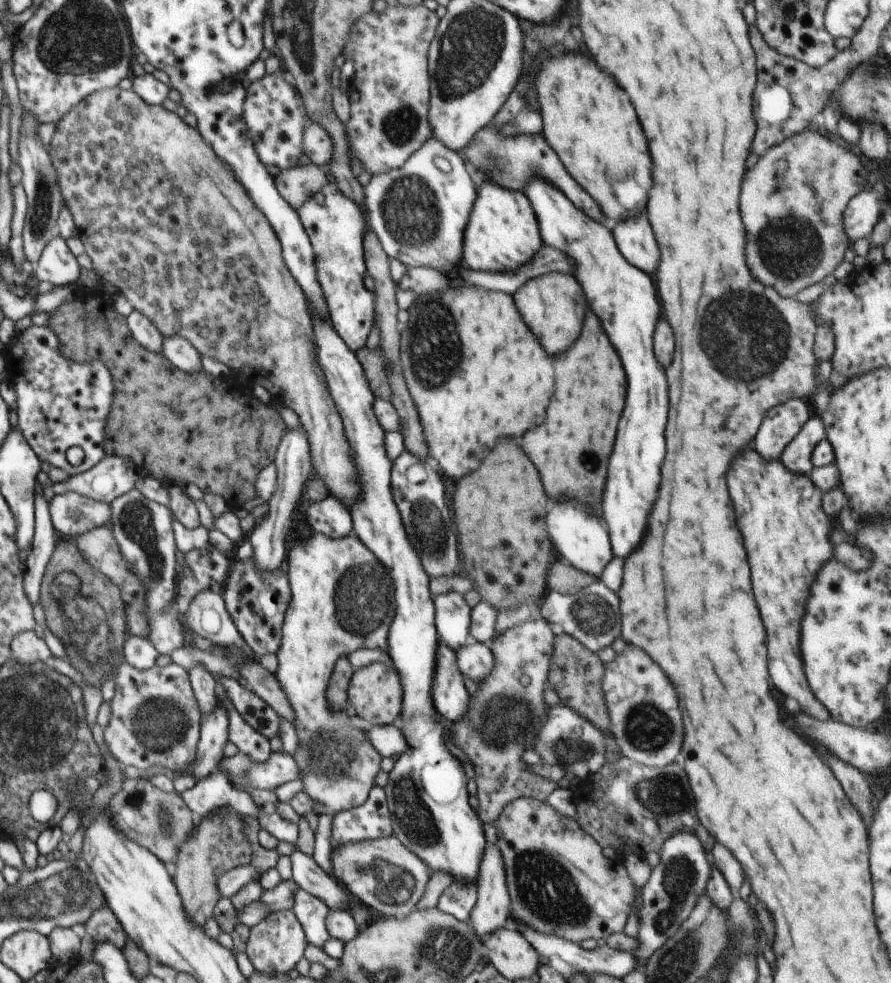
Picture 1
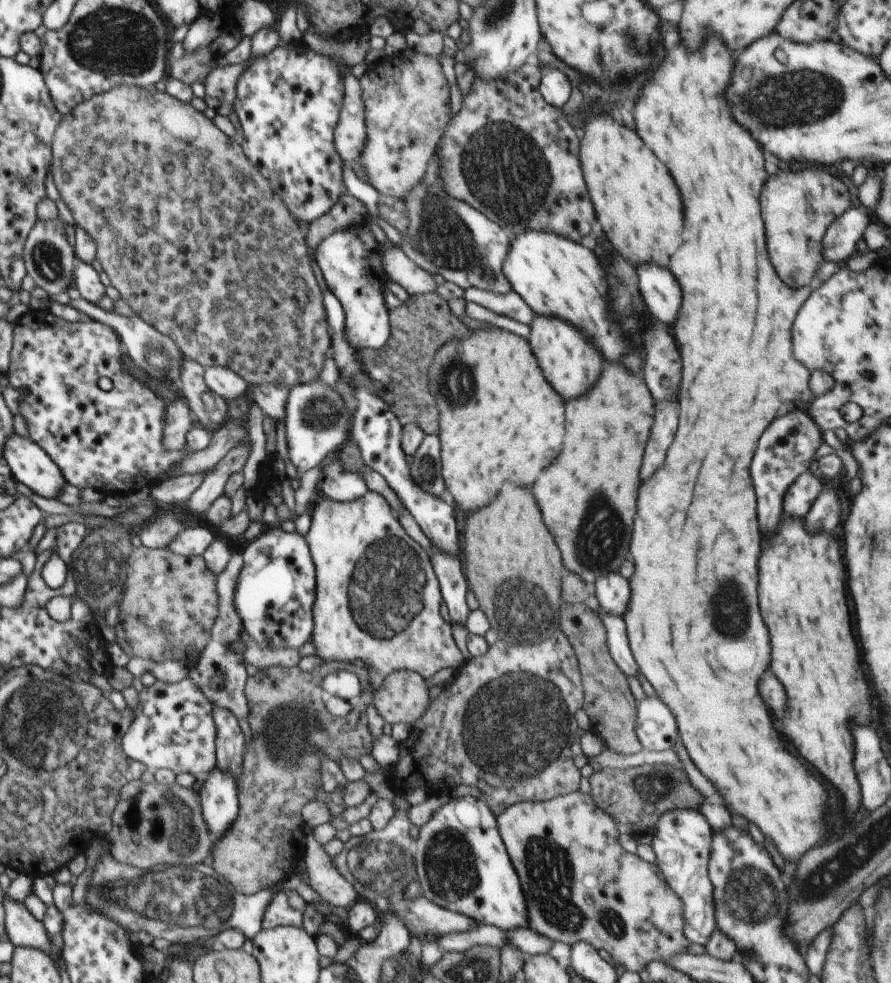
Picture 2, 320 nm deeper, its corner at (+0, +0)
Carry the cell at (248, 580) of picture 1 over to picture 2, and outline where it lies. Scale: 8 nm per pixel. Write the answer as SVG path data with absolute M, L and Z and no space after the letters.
M277 524L265 528L254 540L248 542L241 555L243 565L233 601L242 619L244 632L258 644L276 649L299 649L308 640L312 641L314 628L312 607L315 605L317 574L305 536L285 532Z

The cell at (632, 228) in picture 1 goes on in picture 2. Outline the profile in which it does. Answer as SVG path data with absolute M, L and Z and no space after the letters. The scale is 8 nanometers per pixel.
M656 264L640 266L638 278L638 288L650 314L664 324L676 322L682 304L682 292L676 278Z

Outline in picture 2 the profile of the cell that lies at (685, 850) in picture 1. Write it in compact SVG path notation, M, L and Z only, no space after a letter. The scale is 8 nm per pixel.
M674 809L660 815L652 834L651 846L656 854L656 863L667 883L684 903L684 934L694 944L705 945L717 926L713 905L713 884L708 876L712 833L713 828L698 810Z

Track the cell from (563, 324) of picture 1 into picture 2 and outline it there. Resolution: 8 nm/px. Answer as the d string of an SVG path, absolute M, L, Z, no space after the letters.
M537 315L530 327L528 342L542 368L542 374L564 400L578 398L594 388L602 374L602 358L594 350L594 346L580 332L576 332L574 326L558 317Z

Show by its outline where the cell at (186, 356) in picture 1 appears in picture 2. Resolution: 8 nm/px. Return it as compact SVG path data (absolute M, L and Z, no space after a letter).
M220 365L205 368L203 377L208 388L216 396L225 398L226 401L236 401L246 396L246 391L249 390L250 386L246 380L232 369Z

